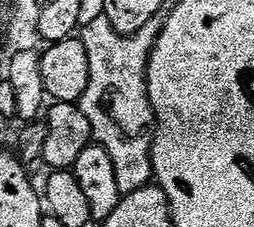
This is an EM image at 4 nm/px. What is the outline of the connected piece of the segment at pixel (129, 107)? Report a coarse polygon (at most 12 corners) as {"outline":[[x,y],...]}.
{"outline":[[163,22],[83,38],[77,105],[109,152],[120,195],[152,185],[147,62]]}

